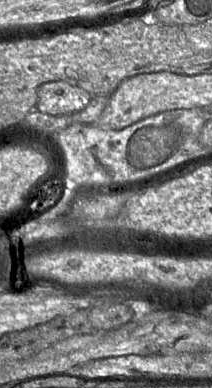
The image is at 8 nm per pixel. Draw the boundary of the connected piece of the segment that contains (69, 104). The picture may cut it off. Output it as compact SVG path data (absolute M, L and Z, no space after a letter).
M65 81L46 82L38 87L36 109L52 116L71 115L83 110L92 95Z

